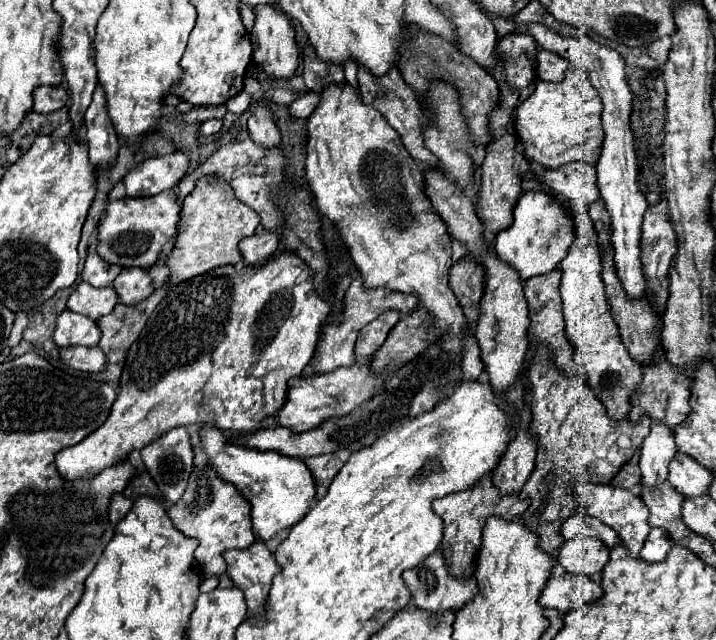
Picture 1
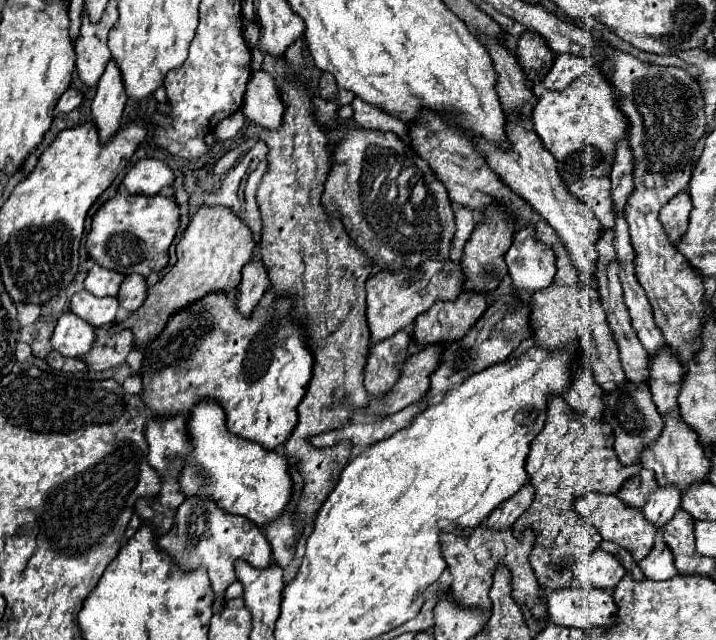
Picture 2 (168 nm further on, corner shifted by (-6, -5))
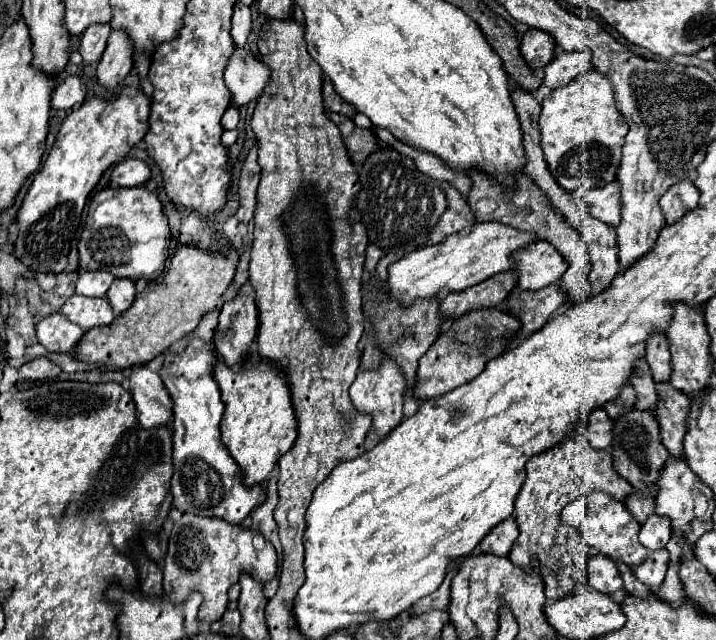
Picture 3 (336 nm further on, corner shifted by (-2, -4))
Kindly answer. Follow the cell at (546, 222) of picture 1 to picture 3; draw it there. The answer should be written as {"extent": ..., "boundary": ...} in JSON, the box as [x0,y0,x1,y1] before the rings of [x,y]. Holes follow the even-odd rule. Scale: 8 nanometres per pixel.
{"extent":[513,240,567,290],"boundary":[[[537,240],[513,254],[519,268],[521,290],[541,290],[553,282],[559,282],[567,270],[565,258],[545,240]]]}

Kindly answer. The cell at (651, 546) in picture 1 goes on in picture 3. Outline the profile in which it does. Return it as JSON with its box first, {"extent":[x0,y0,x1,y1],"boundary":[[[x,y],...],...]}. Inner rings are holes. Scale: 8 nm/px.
{"extent":[633,550,669,588],"boundary":[[[659,550],[659,552],[649,552],[649,556],[633,568],[633,574],[647,586],[651,588],[659,588],[661,582],[665,580],[669,568],[669,552],[667,550]]]}

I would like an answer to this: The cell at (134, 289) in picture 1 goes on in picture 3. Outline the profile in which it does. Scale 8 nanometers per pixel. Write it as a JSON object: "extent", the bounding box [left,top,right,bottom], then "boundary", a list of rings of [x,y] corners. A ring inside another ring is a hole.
{"extent":[107,278,135,316],"boundary":[[[115,278],[111,288],[107,290],[107,300],[109,300],[115,316],[123,314],[135,300],[135,284],[127,278]]]}

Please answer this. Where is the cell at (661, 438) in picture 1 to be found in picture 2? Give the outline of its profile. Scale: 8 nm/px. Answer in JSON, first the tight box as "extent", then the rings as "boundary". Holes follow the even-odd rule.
{"extent":[643,485,681,529],"boundary":[[[657,485],[655,491],[649,493],[647,505],[643,507],[643,515],[659,529],[667,523],[673,513],[681,507],[681,493],[677,485]]]}

